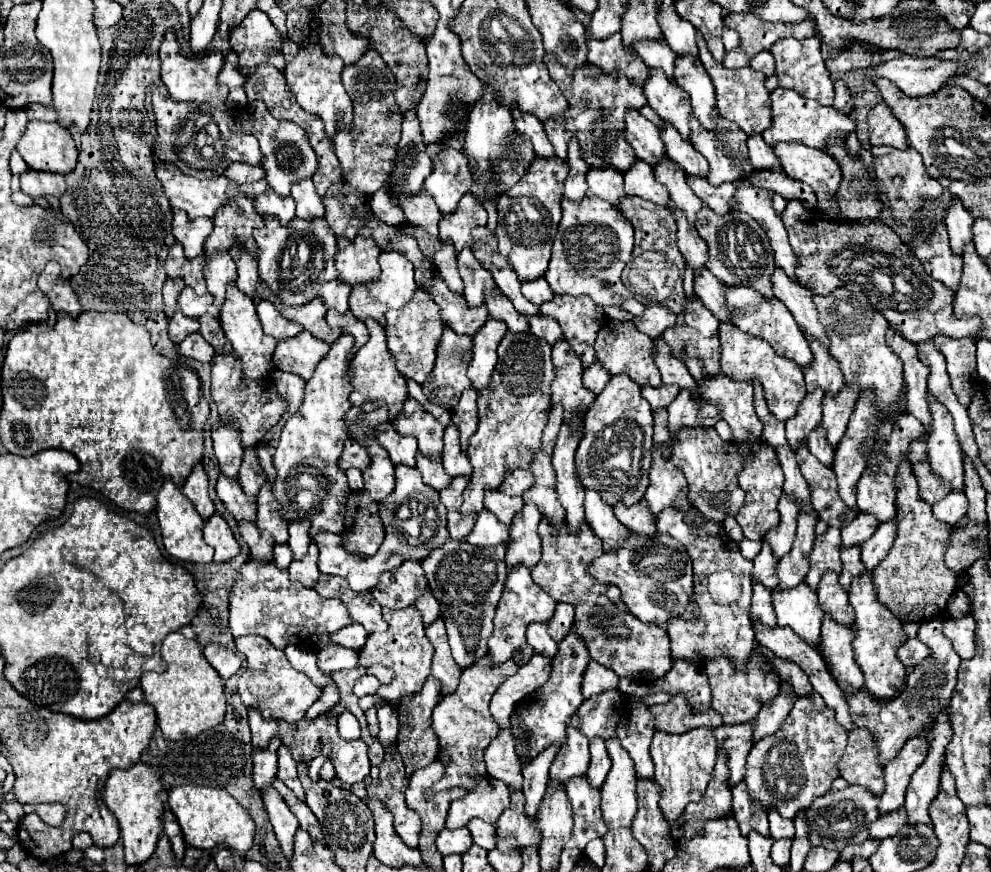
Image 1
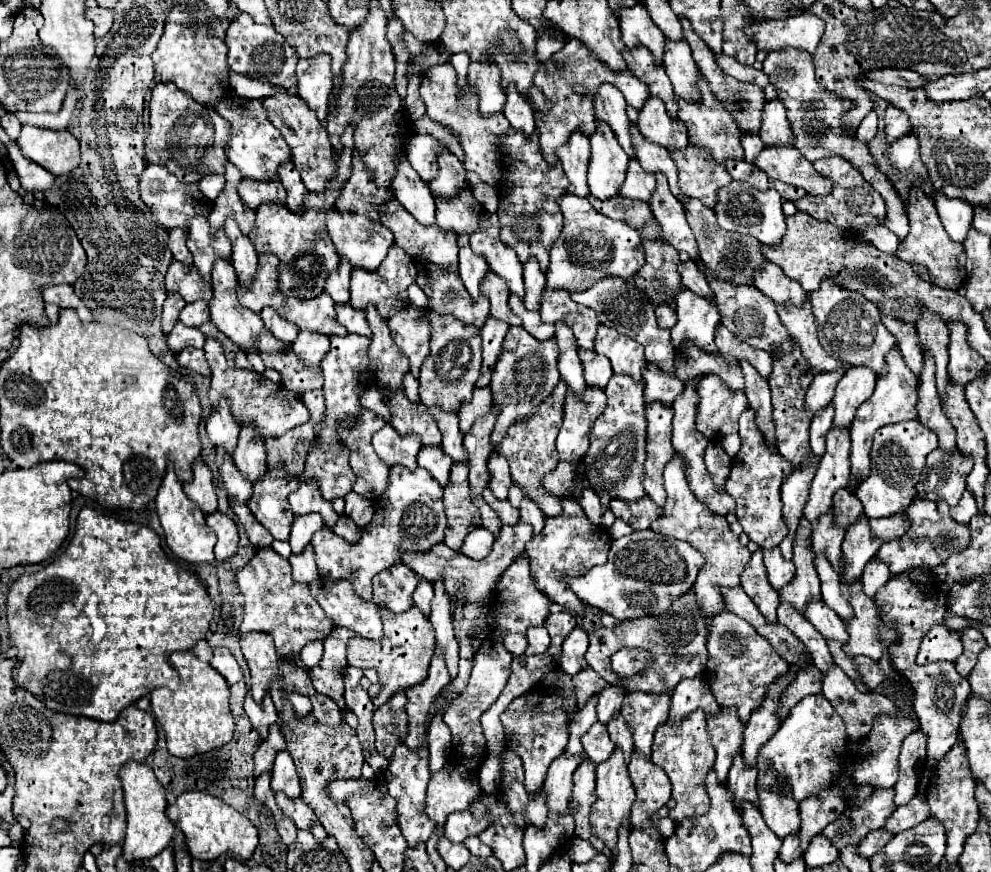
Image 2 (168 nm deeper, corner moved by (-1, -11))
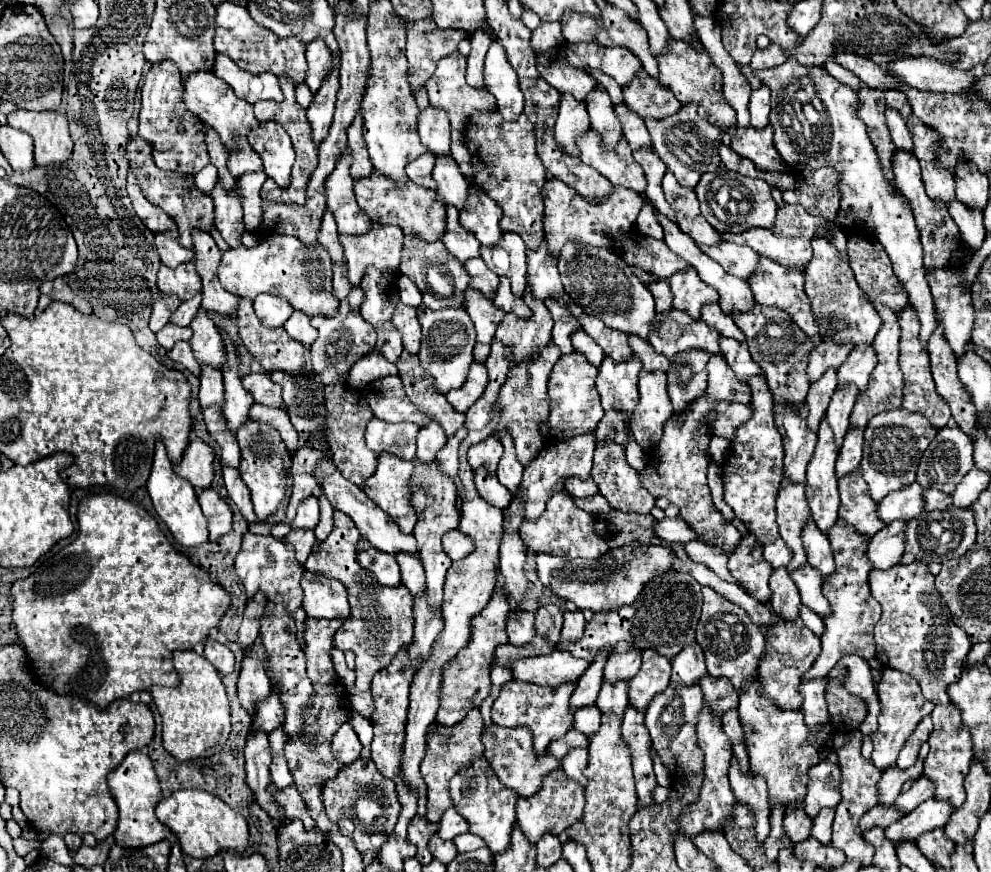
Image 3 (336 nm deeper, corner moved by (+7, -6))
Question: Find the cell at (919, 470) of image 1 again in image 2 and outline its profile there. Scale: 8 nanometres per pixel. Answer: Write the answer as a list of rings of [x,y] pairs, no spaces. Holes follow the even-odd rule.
[[[934,449],[926,467],[922,469],[920,481],[916,485],[920,499],[930,501],[946,501],[948,505],[956,505],[966,489],[966,475],[970,473],[970,459],[962,455],[962,451],[942,451]]]

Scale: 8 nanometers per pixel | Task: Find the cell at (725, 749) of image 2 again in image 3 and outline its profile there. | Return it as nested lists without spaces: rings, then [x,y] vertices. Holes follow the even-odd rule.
[[[702,678],[700,688],[704,692],[704,702],[710,706],[712,718],[722,718],[726,710],[734,710],[738,706],[738,694],[734,694],[734,686],[726,682],[726,678]]]

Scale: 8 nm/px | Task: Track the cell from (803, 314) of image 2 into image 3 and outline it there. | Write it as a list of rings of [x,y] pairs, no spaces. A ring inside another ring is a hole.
[[[762,258],[762,274],[754,278],[754,282],[748,282],[754,290],[754,298],[758,298],[758,304],[780,308],[790,314],[790,318],[798,324],[798,328],[810,336],[812,344],[818,346],[822,340],[818,338],[818,326],[814,322],[814,316],[810,314],[810,300],[804,294],[804,272],[798,270],[786,270],[784,266],[778,266],[778,262],[770,262],[768,258]]]

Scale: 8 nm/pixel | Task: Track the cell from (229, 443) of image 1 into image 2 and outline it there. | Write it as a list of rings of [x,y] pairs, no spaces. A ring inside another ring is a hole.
[[[218,403],[218,407],[212,409],[210,417],[206,419],[206,431],[214,445],[224,447],[228,453],[234,451],[240,427],[230,415],[230,403]]]

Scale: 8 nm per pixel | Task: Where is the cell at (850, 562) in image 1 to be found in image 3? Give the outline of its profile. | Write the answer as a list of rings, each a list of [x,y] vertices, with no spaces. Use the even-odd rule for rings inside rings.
[[[862,470],[842,478],[840,482],[840,518],[844,518],[850,526],[856,528],[858,534],[866,536],[868,540],[882,530],[886,524],[876,518],[876,502],[870,498],[866,490],[866,482],[862,482]]]

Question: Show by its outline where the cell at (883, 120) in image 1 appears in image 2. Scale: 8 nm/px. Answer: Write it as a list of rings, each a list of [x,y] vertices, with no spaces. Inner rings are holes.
[[[888,105],[886,109],[886,141],[894,143],[896,139],[904,137],[910,133],[910,119],[906,119],[904,111],[898,111],[898,107]]]

